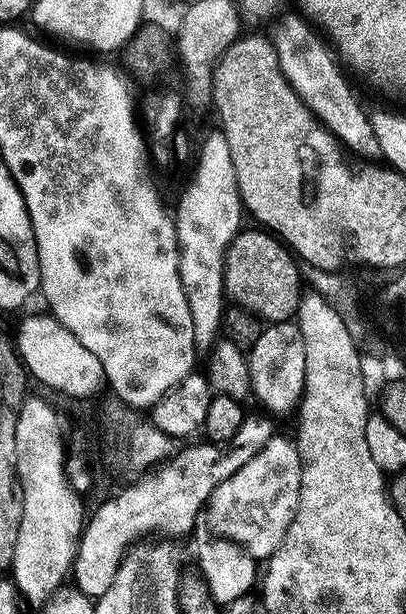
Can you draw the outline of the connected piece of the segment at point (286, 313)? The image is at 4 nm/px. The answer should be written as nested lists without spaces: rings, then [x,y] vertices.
[[[260,228],[245,229],[232,241],[224,269],[224,293],[235,305],[255,314],[261,322],[291,322],[300,313],[306,287],[300,279],[301,263],[279,238]]]

